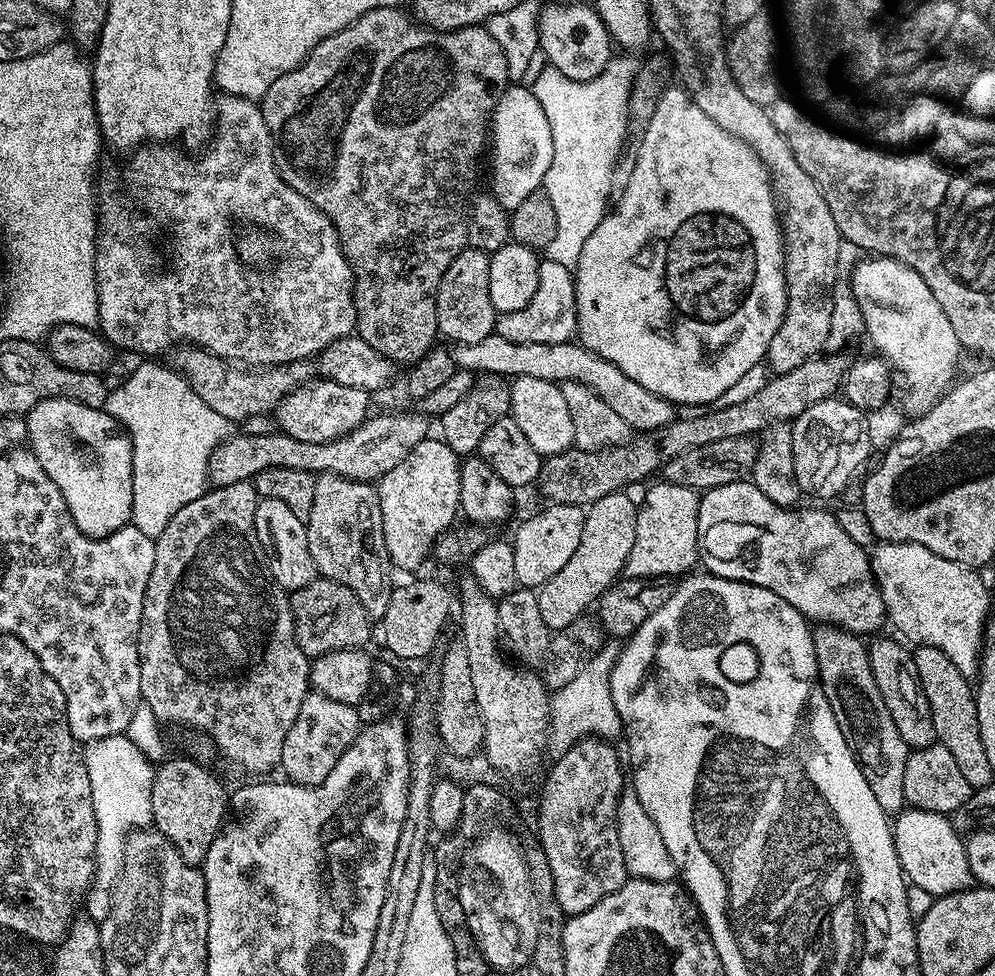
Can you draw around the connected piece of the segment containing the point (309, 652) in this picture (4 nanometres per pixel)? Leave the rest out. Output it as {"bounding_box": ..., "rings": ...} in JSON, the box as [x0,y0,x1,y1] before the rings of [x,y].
{"bounding_box":[291,578,368,658],"rings":[[[317,578],[291,593],[292,621],[298,646],[309,658],[347,648],[367,645],[368,611],[358,602],[358,594],[333,580]]]}

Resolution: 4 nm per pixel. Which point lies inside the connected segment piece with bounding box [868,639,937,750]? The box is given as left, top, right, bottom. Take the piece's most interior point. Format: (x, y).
(894, 670)

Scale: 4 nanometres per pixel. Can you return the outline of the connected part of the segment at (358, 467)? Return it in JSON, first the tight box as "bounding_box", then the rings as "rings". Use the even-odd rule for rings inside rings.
{"bounding_box":[208,414,429,487],"rings":[[[418,414],[373,415],[350,434],[330,443],[301,442],[281,432],[234,434],[212,452],[208,476],[213,487],[253,479],[262,470],[272,468],[296,469],[313,474],[332,472],[351,480],[374,482],[398,466],[406,454],[427,437],[429,421],[425,415]]]}

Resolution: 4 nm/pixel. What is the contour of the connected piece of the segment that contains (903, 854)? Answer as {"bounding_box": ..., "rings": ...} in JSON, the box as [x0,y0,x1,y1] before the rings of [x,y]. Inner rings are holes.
{"bounding_box":[894,807,973,897],"rings":[[[909,807],[895,817],[894,835],[900,866],[912,886],[921,887],[933,897],[949,896],[973,887],[965,841],[961,833],[952,827],[951,819],[945,813]]]}

